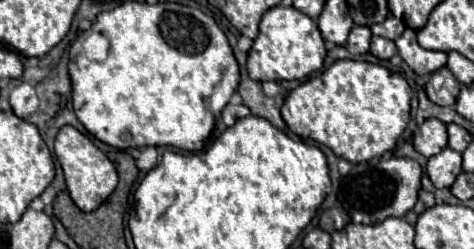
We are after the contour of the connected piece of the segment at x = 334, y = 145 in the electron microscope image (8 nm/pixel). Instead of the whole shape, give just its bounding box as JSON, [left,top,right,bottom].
[282,61,410,163]

